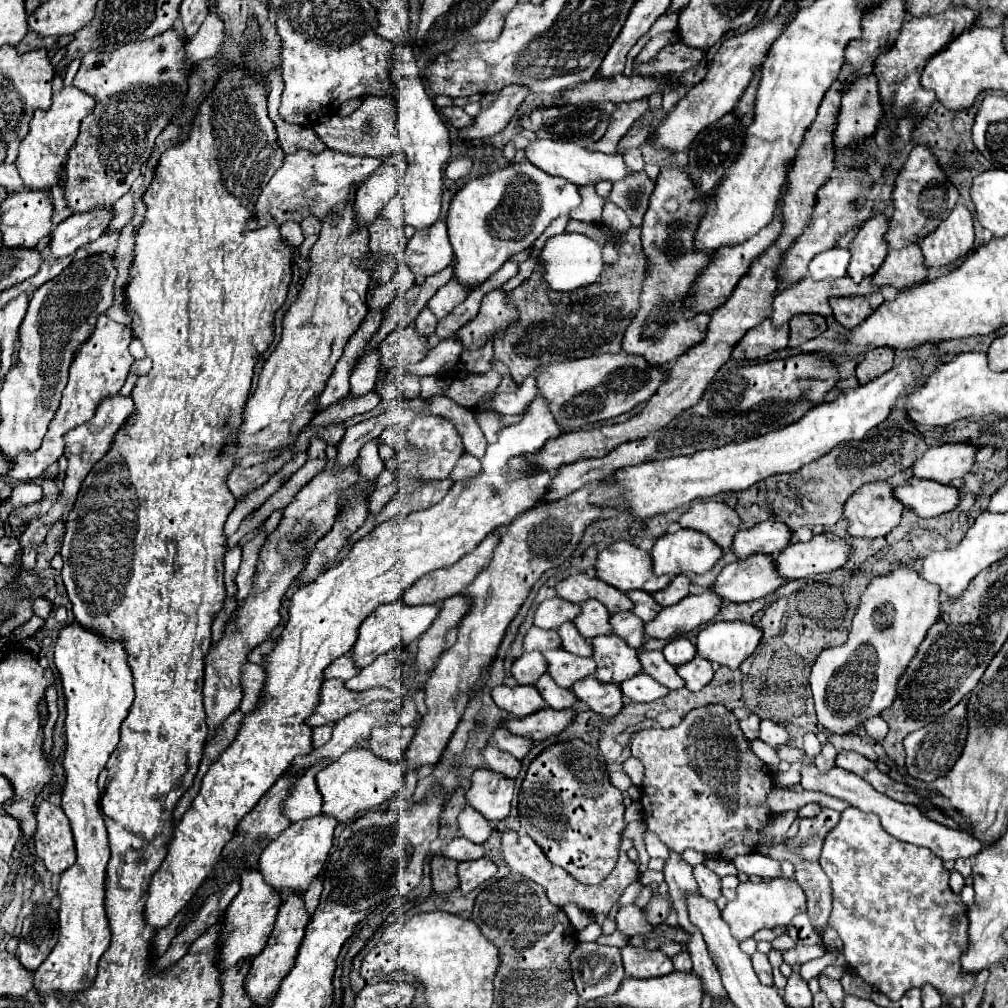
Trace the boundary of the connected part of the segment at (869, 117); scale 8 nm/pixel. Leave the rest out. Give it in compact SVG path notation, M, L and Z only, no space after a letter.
M876 76L856 80L842 98L834 144L846 148L870 136L882 118Z

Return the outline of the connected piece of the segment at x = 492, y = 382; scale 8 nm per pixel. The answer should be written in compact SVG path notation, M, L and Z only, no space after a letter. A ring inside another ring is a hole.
M490 370L484 376L470 374L466 380L454 380L444 394L448 398L452 398L454 402L458 402L460 406L474 408L478 404L478 400L482 400L486 394L496 390L500 380L502 380L502 376L496 370Z

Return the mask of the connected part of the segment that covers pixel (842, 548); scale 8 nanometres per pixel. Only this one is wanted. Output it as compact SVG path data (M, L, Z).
M826 530L806 544L790 544L776 558L778 574L786 580L798 580L820 572L834 572L850 558L850 542Z

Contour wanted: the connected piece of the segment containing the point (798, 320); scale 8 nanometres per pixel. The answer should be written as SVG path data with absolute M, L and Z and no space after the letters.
M794 316L790 320L790 348L798 348L806 340L814 338L814 332L826 330L822 316Z

